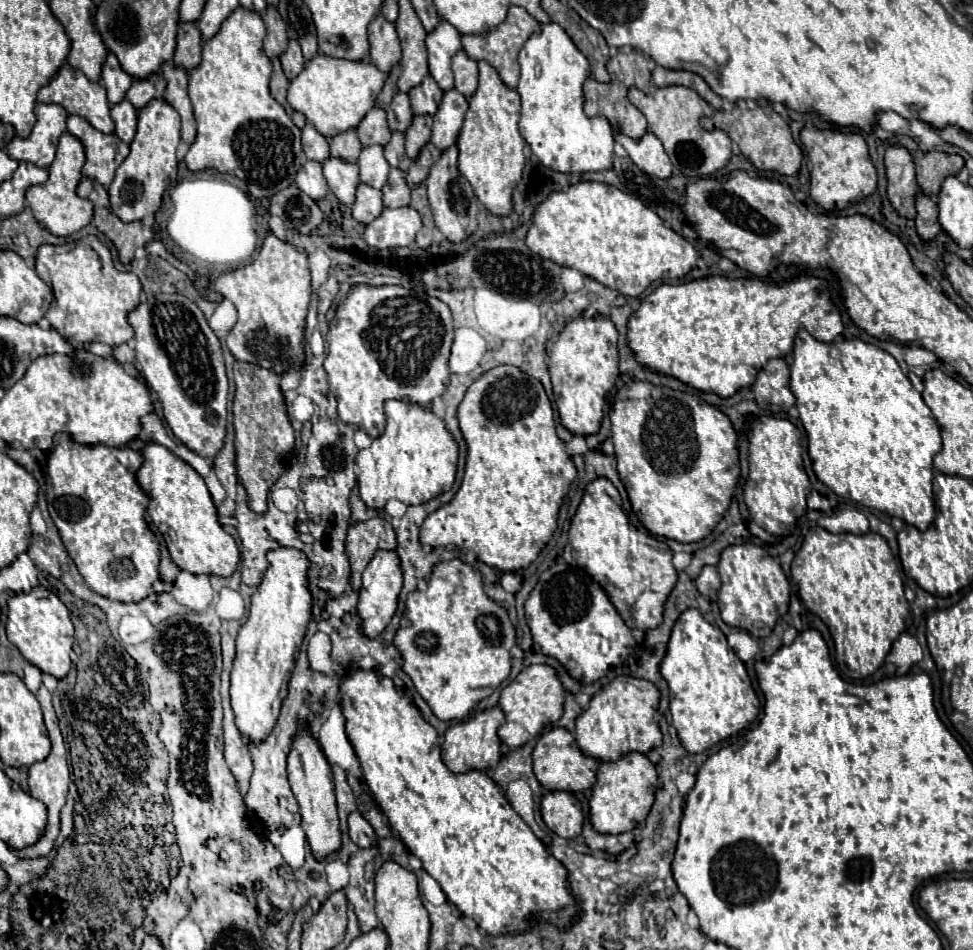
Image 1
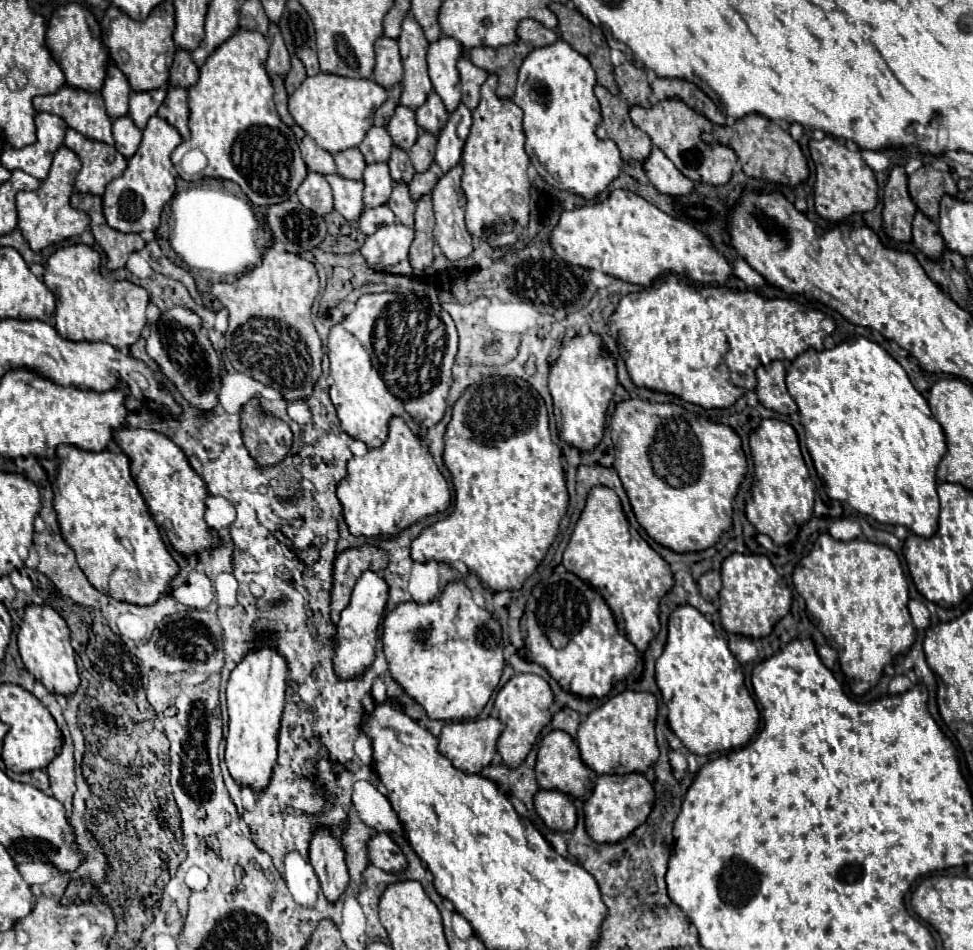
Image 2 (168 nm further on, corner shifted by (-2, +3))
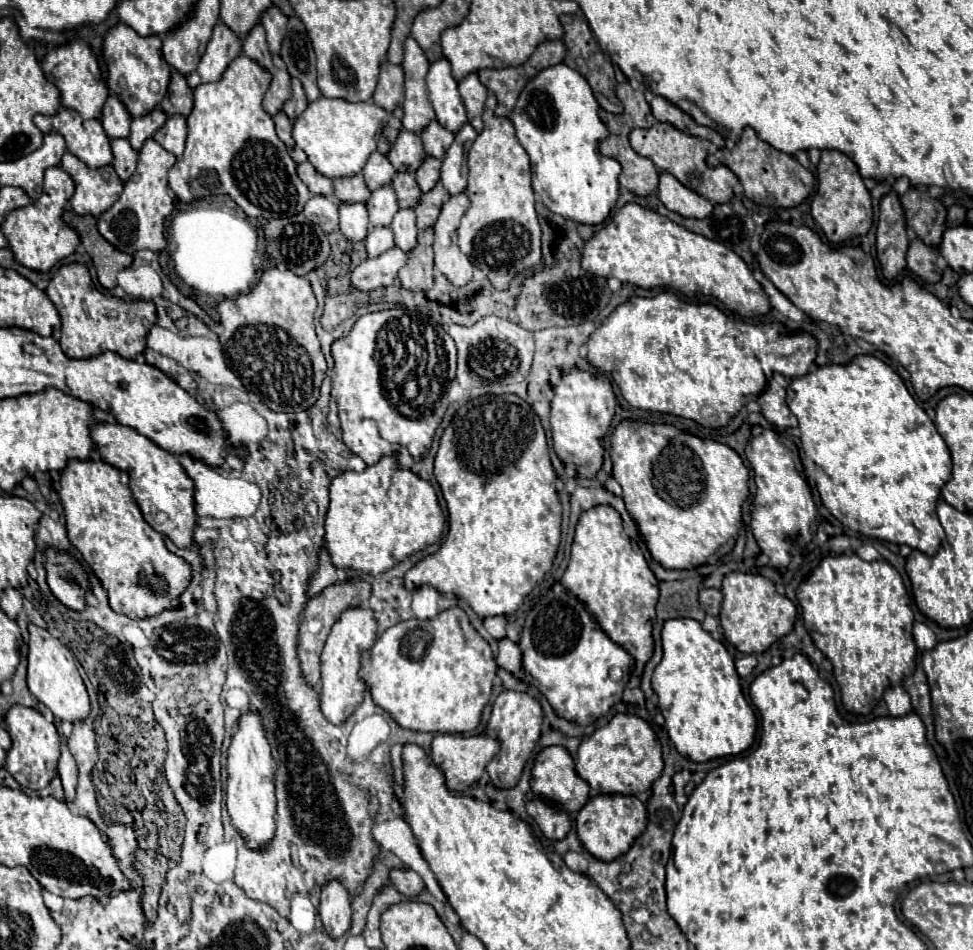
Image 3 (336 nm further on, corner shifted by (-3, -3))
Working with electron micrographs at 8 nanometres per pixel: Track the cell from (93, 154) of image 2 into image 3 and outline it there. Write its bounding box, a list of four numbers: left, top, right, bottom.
[61,151,123,217]

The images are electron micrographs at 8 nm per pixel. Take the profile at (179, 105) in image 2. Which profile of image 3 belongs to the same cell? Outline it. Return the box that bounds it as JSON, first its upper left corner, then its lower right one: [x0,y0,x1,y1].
[153,115,187,159]

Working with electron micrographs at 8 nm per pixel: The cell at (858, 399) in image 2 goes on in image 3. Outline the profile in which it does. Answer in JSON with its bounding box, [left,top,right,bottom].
[787,355,951,555]

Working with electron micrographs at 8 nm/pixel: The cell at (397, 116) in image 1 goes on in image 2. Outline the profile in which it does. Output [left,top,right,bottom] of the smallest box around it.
[388,105,418,151]

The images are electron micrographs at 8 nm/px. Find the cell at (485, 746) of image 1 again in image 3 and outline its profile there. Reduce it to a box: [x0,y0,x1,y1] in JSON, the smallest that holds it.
[431,733,499,793]

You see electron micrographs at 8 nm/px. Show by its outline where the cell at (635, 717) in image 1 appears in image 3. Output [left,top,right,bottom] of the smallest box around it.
[575,713,663,795]

